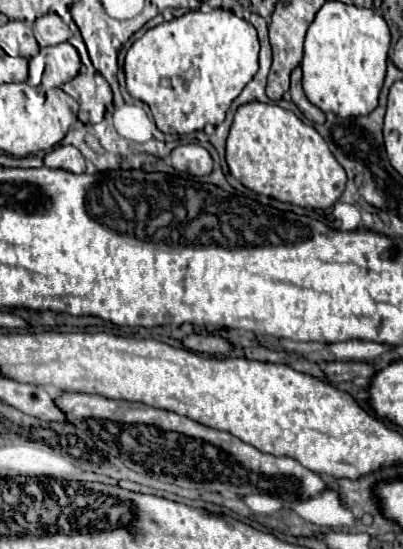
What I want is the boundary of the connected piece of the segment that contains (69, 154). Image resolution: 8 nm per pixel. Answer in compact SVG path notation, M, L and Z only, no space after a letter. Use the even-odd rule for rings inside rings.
M59 145L53 151L45 155L45 165L51 169L65 169L71 173L83 173L85 171L85 159L79 153L79 149L69 145Z

